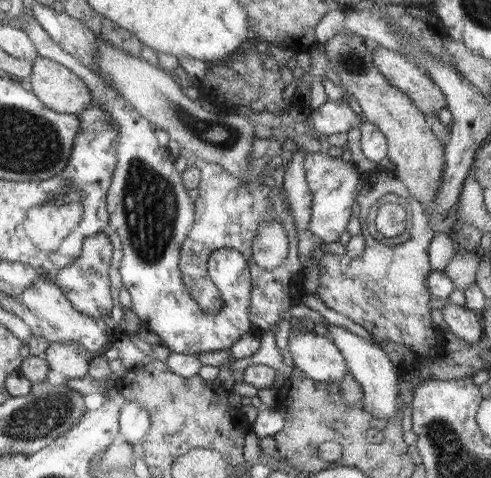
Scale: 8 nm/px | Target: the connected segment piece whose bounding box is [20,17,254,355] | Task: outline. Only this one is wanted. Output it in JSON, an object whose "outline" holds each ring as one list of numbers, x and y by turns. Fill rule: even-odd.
{"outline":[[30,17,27,27,27,31,20,29,32,39,39,56,63,64,82,78,91,90,92,100,101,104,118,127,118,160,107,192,107,211,111,225,123,244,124,256,117,269,131,294,132,311,138,315,143,328,159,336,171,353,200,355,218,350,229,351,234,343,254,328,250,323,251,272,247,260,234,249,220,249,210,254,207,269,221,292,223,308,214,314,202,312,183,283,179,267,183,240,195,221,195,202,182,184,181,172,174,167,175,158,167,147,158,146,155,127,100,73,86,68,58,46,34,17]]}

